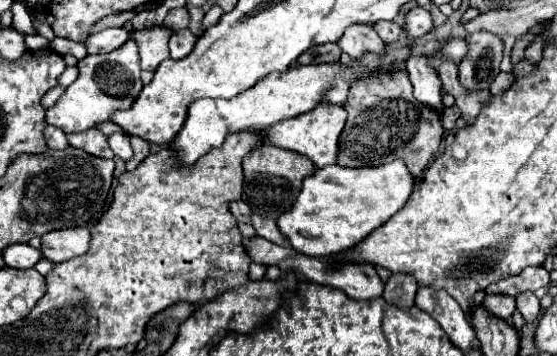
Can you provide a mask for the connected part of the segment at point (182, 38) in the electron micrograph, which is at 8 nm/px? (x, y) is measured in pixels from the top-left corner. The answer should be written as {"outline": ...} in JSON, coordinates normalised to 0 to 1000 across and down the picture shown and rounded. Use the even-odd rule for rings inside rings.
{"outline":[[[332,81],[332,87],[314,87],[303,110],[303,138],[307,138],[307,166],[329,166],[346,143],[346,126],[354,121],[354,104]]]}

